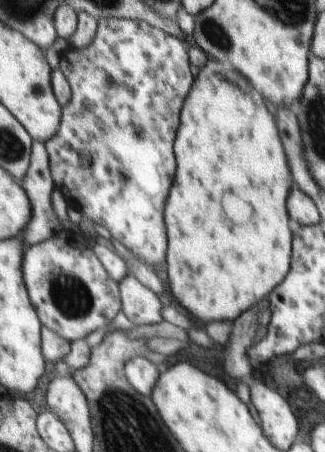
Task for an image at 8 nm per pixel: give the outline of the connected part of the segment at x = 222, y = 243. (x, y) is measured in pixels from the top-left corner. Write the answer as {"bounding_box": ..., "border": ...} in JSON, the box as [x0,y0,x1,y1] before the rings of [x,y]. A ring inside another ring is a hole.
{"bounding_box":[164,58,295,323],"border":[[[210,58],[206,65],[200,69],[197,75],[197,89],[193,89],[193,97],[189,97],[189,105],[185,105],[185,113],[181,113],[181,137],[177,137],[177,161],[181,161],[181,173],[177,173],[177,185],[173,185],[173,193],[169,195],[169,205],[164,209],[164,221],[169,231],[169,261],[167,261],[167,279],[175,299],[199,321],[203,323],[212,321],[234,321],[249,308],[255,307],[264,297],[272,293],[289,271],[289,259],[292,259],[292,241],[295,233],[289,229],[289,215],[285,201],[289,197],[291,185],[295,179],[291,179],[289,163],[285,149],[281,145],[279,129],[275,125],[273,115],[269,113],[263,96],[257,91],[249,79],[243,77],[231,61],[217,61]]]}

